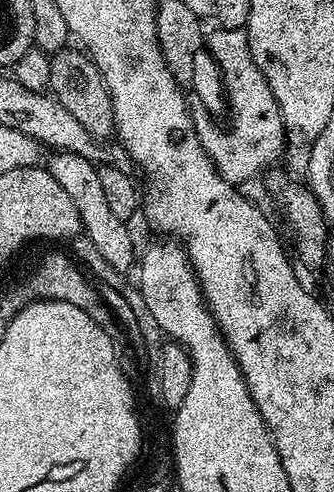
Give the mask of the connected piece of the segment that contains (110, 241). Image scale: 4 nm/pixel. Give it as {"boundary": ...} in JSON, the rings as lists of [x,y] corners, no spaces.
{"boundary":[[[55,151],[52,154],[49,170],[57,185],[69,193],[73,205],[77,205],[77,213],[81,224],[82,234],[89,237],[91,247],[95,247],[113,265],[113,269],[124,273],[130,272],[137,263],[137,251],[135,255],[135,243],[131,240],[131,231],[124,220],[119,219],[111,212],[111,208],[105,198],[105,193],[101,186],[99,167],[94,163],[85,161],[85,157],[77,157],[77,153],[68,151]]]}

